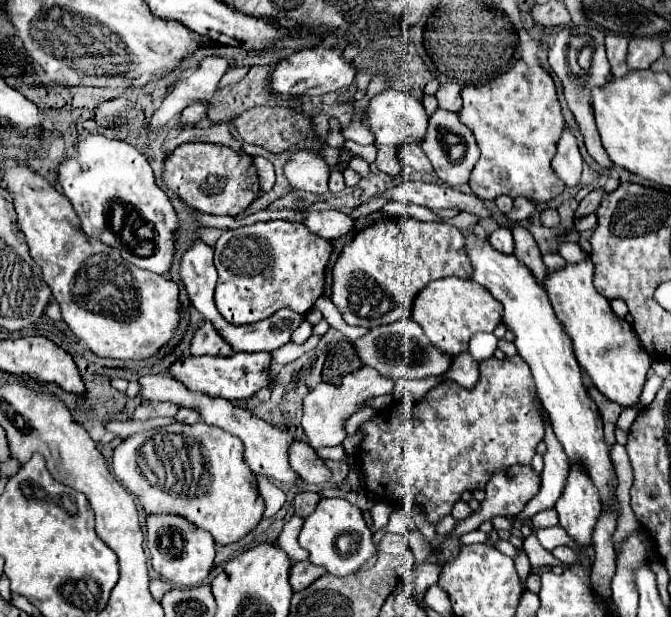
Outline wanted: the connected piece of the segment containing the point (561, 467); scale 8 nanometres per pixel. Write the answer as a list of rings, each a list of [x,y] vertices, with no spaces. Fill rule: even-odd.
[[[547,424],[547,452],[543,454],[543,472],[541,472],[541,490],[535,498],[527,502],[523,512],[519,512],[511,522],[513,527],[521,528],[525,518],[533,518],[541,510],[549,510],[555,506],[557,498],[563,494],[567,476],[569,476],[569,460],[563,456],[563,448],[559,448],[559,442],[555,440],[555,434],[551,432],[551,426]]]

